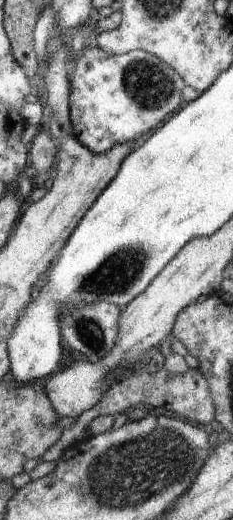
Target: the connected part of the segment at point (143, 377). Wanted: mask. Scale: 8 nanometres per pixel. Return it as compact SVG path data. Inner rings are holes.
M136 367L135 372L128 376L124 381L116 381L104 395L102 399L92 407L89 411L82 413L78 420L69 429L62 429L62 436L56 444L48 449L44 456L36 459L30 459L24 464L24 472L30 474L31 471L43 462L58 461L65 450L77 442L80 442L83 437L82 434L90 423L98 416L118 416L119 414L126 413L128 409L135 409L137 407L144 407L149 409L150 412L163 412L169 415L175 415L180 419L190 421L195 425L209 427L210 423L216 419L216 405L212 401L212 393L208 387L208 381L204 379L200 369L188 369L186 373L178 375L168 375L166 369L148 373L145 367Z

